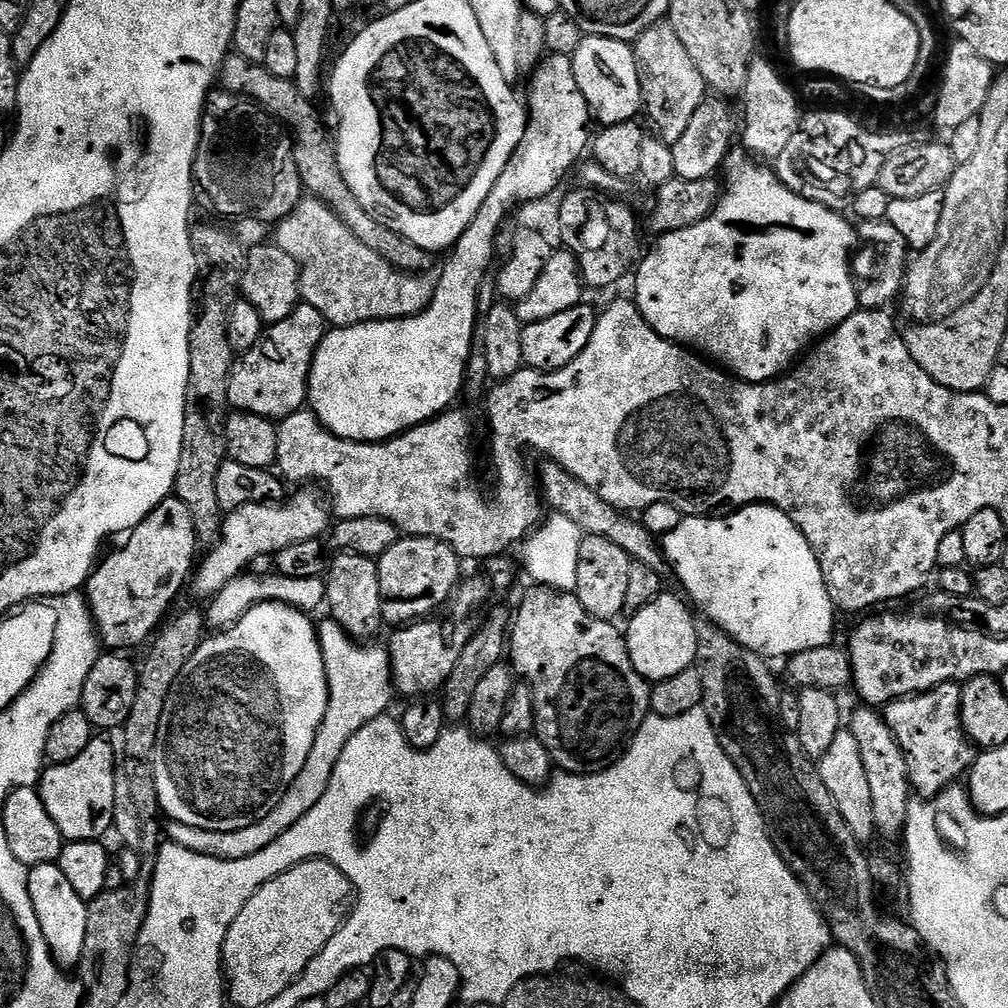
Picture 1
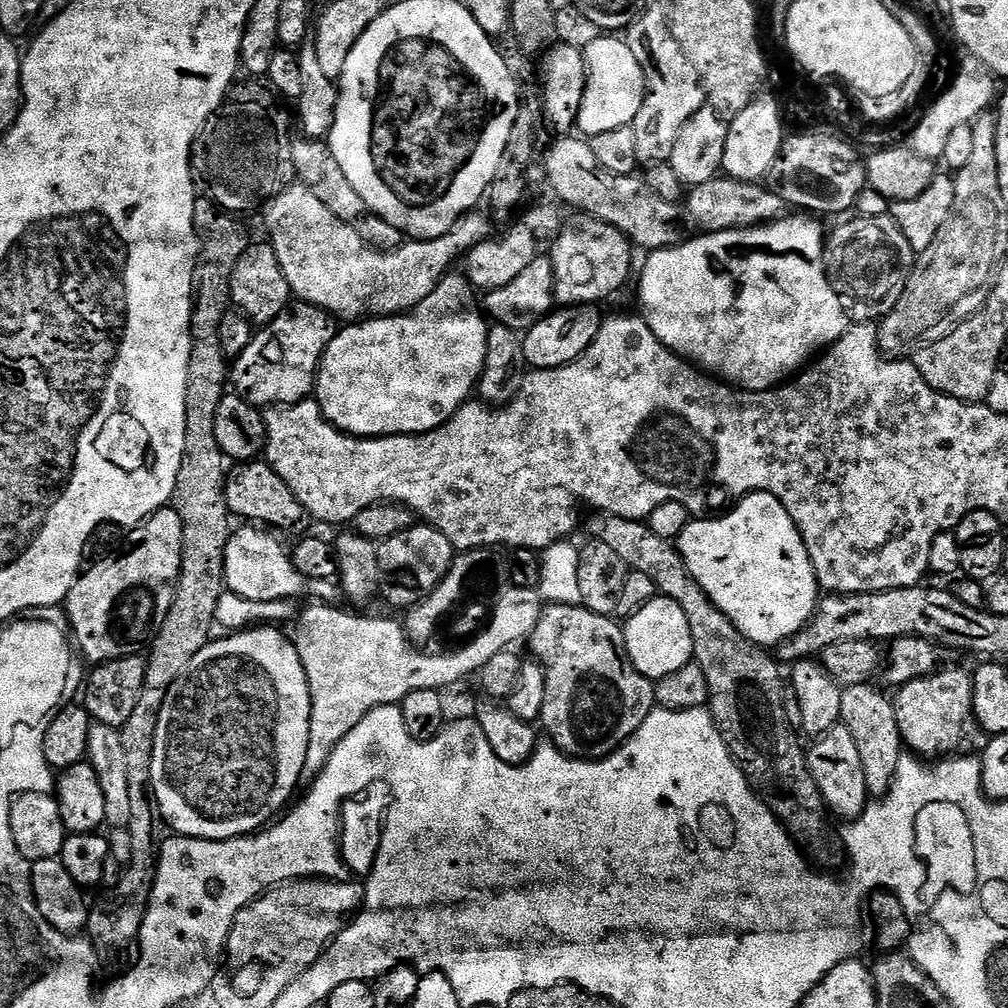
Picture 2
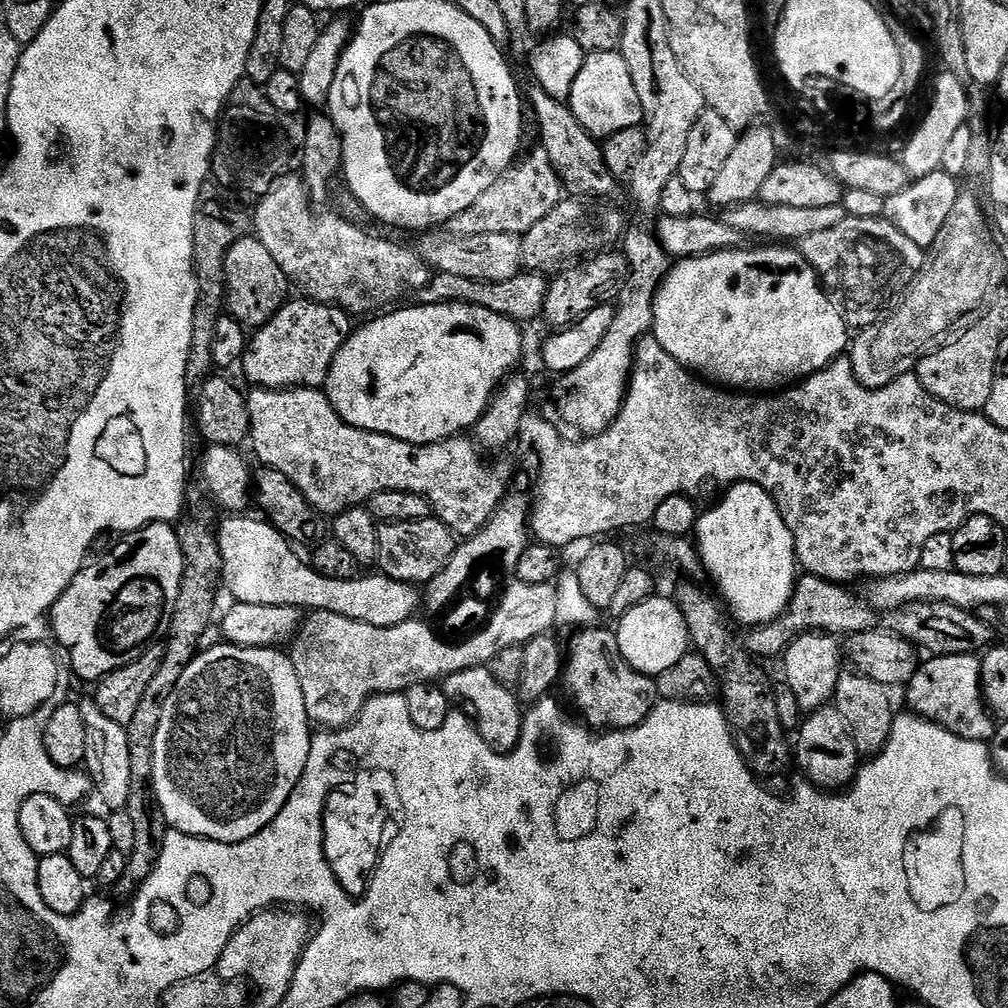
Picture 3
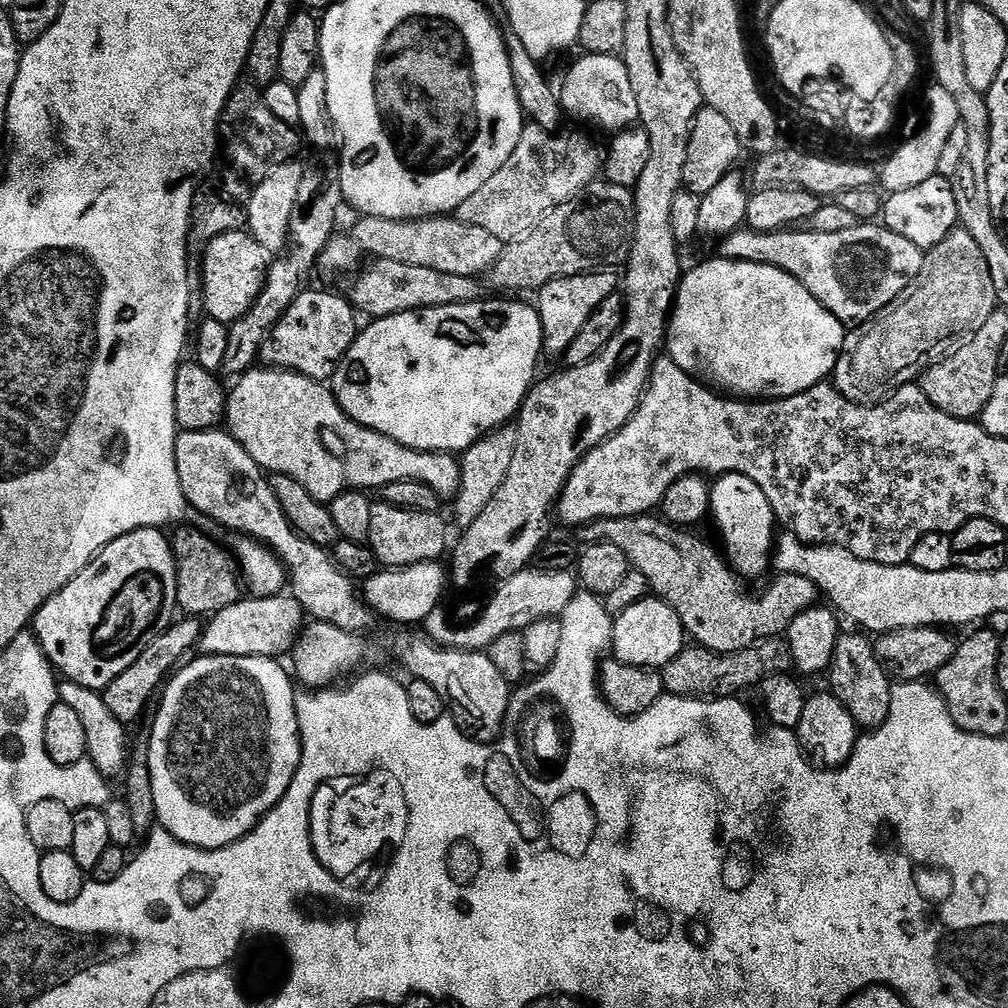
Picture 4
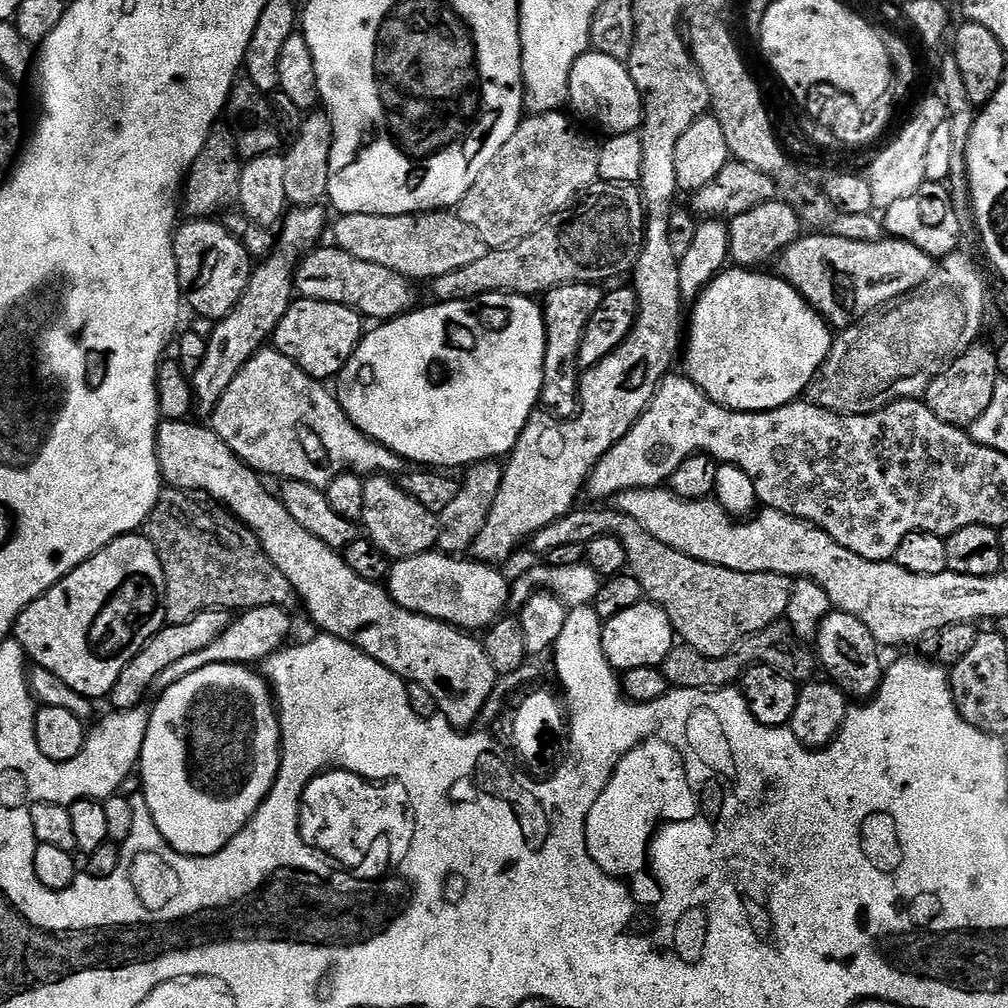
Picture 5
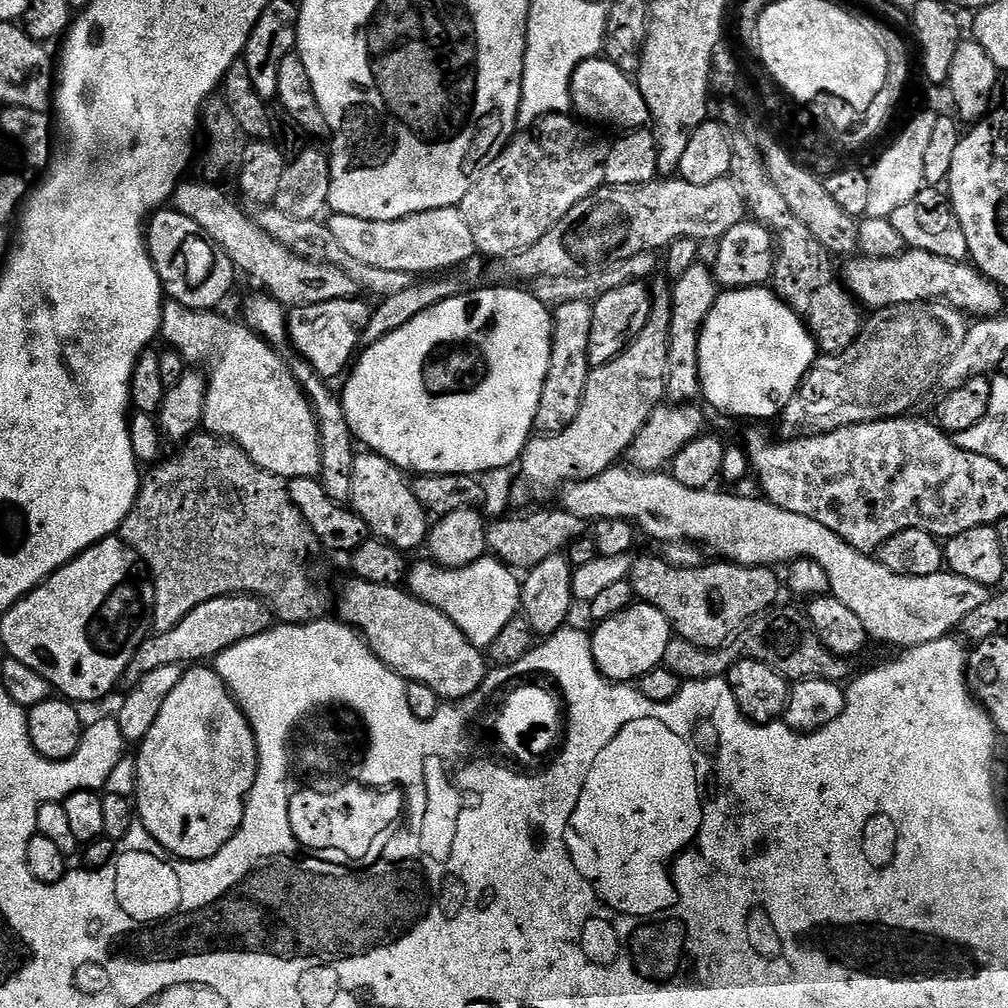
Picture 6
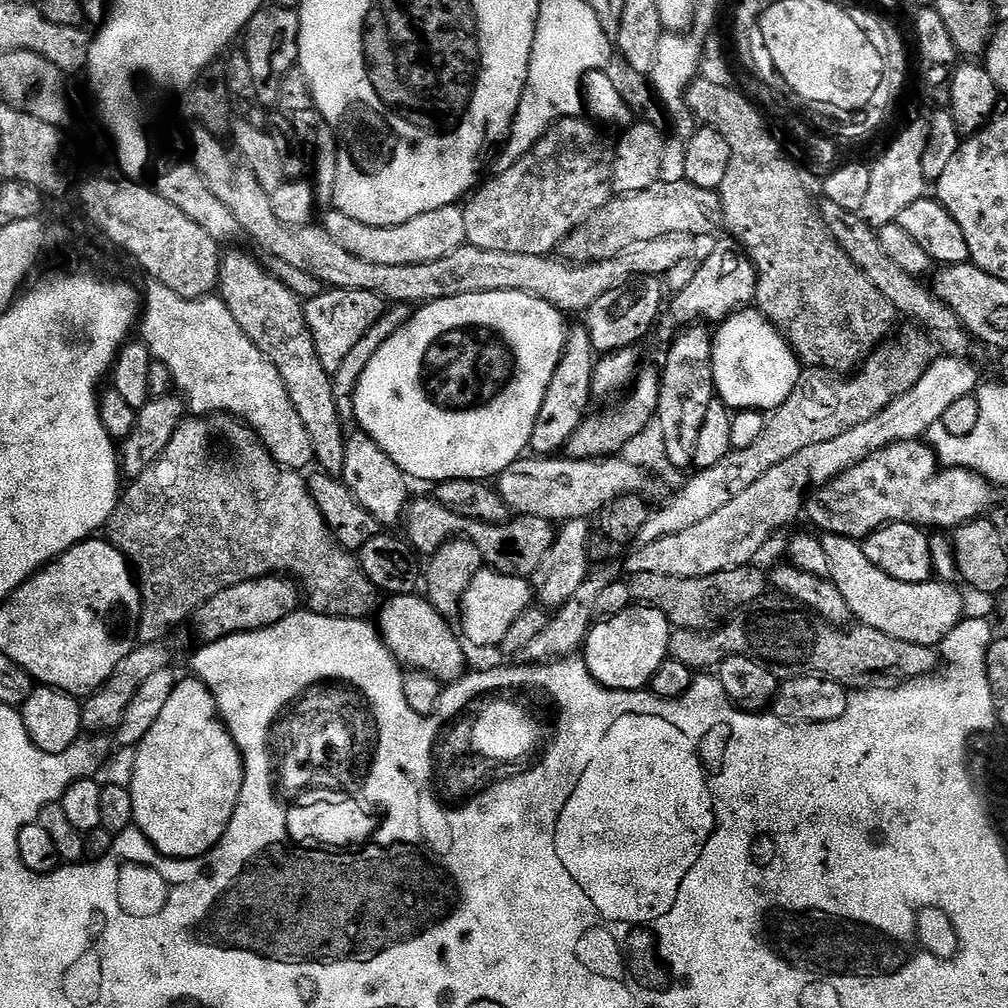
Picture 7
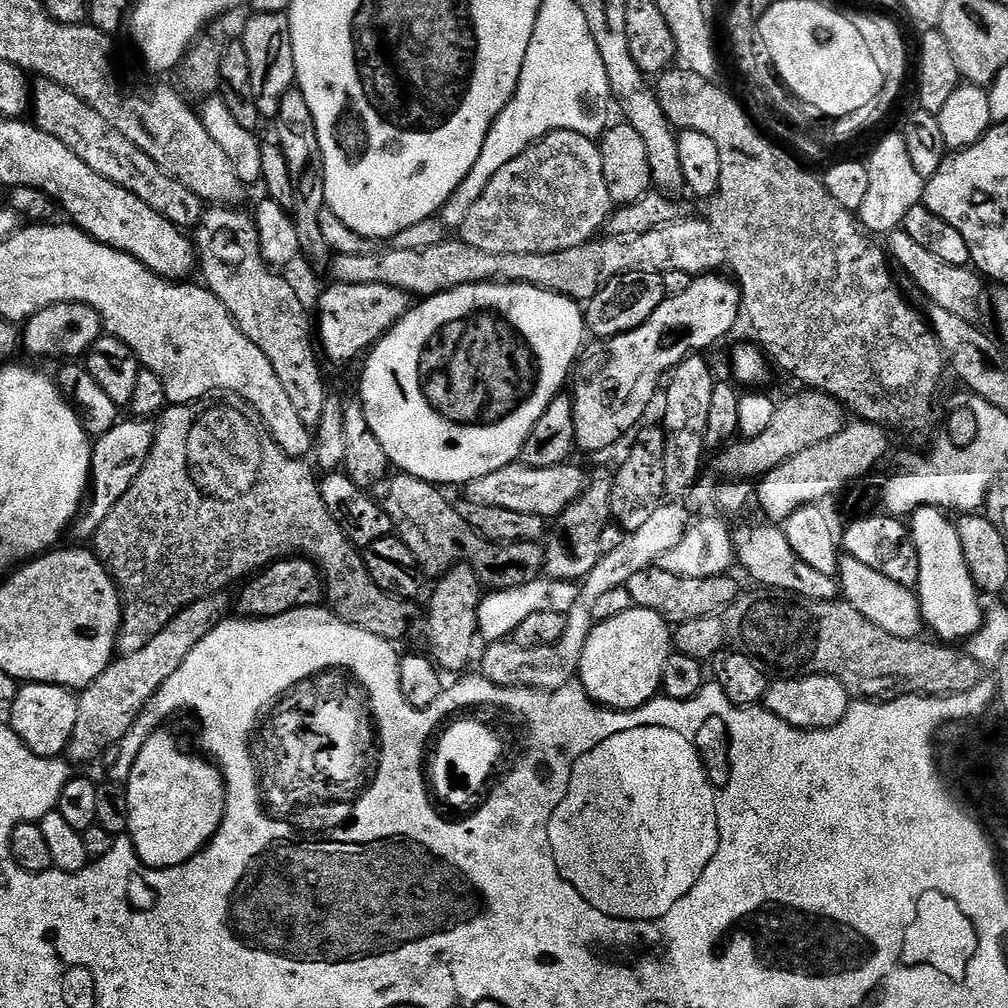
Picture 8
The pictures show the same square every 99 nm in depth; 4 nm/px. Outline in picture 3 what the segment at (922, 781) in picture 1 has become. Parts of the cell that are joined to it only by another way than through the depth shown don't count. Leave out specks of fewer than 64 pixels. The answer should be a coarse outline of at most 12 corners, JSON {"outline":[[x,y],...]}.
{"outline":[[932,656],[906,686],[923,720],[991,742],[980,656]]}

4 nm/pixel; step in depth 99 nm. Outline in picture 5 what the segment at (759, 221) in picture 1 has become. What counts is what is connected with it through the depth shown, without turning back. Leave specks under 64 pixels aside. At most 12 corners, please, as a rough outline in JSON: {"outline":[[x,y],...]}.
{"outline":[[739,266],[694,301],[686,375],[715,404],[799,401],[832,349],[779,275]]}

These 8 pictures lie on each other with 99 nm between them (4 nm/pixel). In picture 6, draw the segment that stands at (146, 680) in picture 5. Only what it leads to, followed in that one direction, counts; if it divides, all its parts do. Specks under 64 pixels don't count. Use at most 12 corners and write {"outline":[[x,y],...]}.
{"outline":[[223,596],[138,646],[123,683],[196,666],[269,631],[259,596]]}

